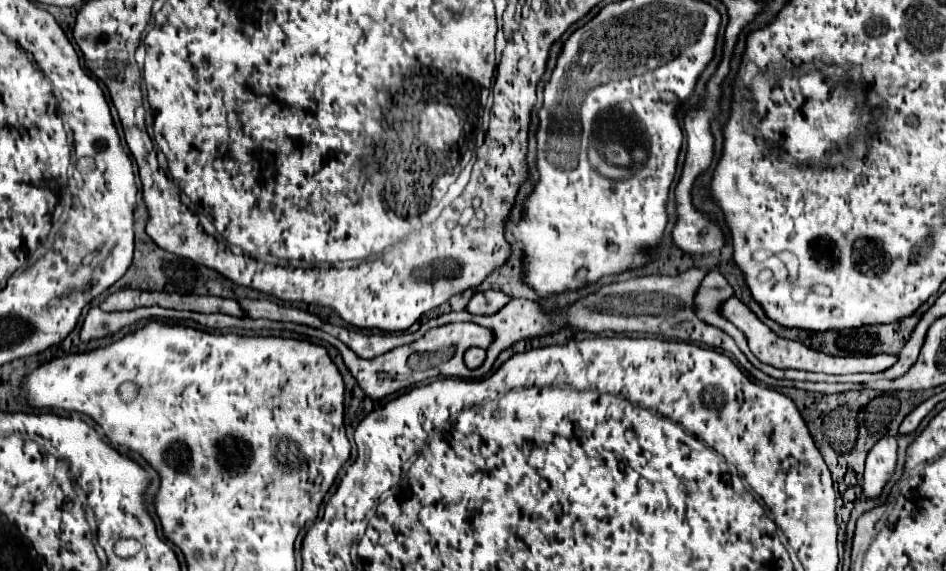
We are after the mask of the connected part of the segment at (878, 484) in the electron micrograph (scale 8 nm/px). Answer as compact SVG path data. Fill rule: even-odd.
M882 437L866 459L866 473L864 473L864 495L876 497L880 495L882 487L890 479L890 475L896 469L896 441L890 441L890 437Z

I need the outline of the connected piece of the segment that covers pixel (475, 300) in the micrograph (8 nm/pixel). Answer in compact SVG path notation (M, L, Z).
M488 289L484 293L474 293L474 297L468 301L466 311L472 315L492 315L498 309L502 309L508 303L508 295L504 295L498 289Z

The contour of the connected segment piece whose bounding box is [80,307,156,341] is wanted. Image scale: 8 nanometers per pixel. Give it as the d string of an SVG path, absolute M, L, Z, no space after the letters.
M90 307L80 329L80 339L90 341L112 335L140 317L156 317L156 307L136 307L132 311L116 311L116 313L114 311L106 313L100 307Z

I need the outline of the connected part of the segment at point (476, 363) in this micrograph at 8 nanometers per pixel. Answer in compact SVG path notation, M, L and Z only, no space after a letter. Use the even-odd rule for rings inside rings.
M470 347L466 353L464 353L464 361L468 365L468 369L476 369L484 363L484 357L486 357L486 351L484 349L478 349L478 347Z

